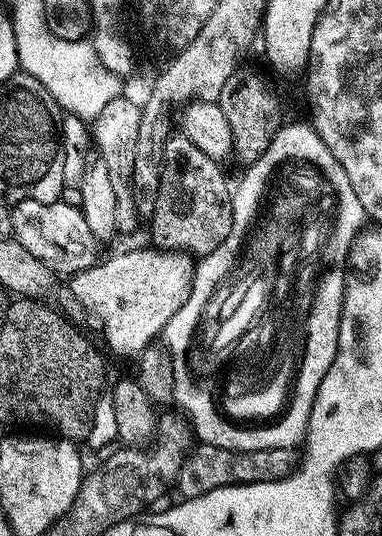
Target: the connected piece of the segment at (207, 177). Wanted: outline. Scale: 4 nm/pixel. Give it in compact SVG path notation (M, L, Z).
M183 136L169 137L165 144L164 162L161 164L161 182L164 190L158 188L157 198L160 200L160 210L154 208L150 221L152 227L151 245L159 250L183 250L191 256L203 256L214 251L216 242L230 233L231 198L230 182L224 179L220 171L221 163L217 159L206 156L200 148L196 148L188 138Z

